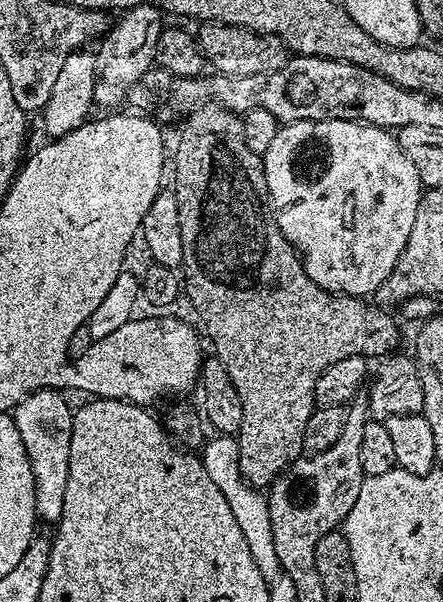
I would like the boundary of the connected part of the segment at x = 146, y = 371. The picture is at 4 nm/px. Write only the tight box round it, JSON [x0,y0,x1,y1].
[72,316,203,408]

